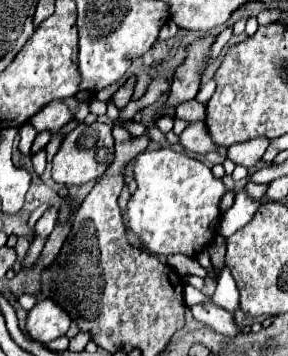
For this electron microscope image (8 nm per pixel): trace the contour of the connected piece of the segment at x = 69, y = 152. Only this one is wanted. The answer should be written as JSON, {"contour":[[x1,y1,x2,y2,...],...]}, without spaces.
{"contour":[[84,122,78,124,62,142,60,150,56,152,52,160,52,178,58,184,72,186,72,184,86,184,90,180,100,178,114,158,114,138,112,138,112,126,94,122,86,126]]}

